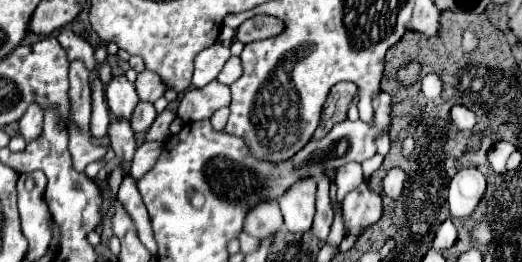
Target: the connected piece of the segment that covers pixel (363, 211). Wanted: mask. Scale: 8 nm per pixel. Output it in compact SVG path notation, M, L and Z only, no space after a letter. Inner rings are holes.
M364 180L346 195L342 210L344 236L358 236L364 228L378 222L378 218L382 216L382 196L370 190Z

